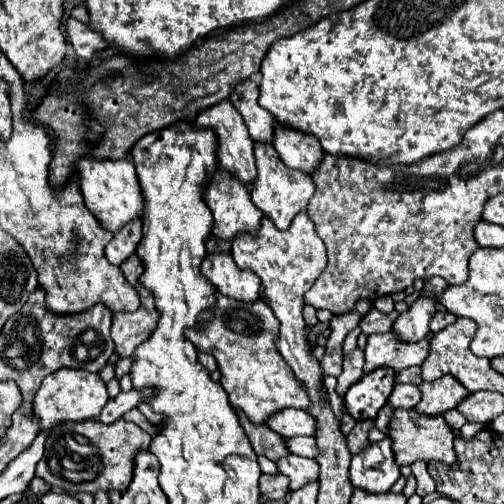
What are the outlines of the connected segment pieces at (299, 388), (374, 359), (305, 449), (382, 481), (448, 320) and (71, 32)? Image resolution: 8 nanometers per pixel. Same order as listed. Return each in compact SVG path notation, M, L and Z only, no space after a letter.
M216 296L218 304L214 312L206 312L200 320L210 322L204 328L190 328L186 332L188 340L200 350L216 358L218 370L222 372L222 388L228 392L234 410L242 410L252 424L266 424L268 418L284 408L304 408L312 404L304 384L292 376L292 368L284 362L276 348L278 320L262 300L238 302L228 296Z
M386 332L386 334L370 334L366 344L366 364L364 372L372 372L380 366L390 366L394 370L404 370L416 364L422 364L428 356L428 348L432 342L432 332L420 342L404 342L400 336Z
M296 436L296 438L288 438L288 450L292 454L304 456L304 458L316 458L316 452L320 452L316 438L308 438L308 436Z
M386 436L378 446L384 452L384 462L378 468L366 468L364 466L364 454L354 454L350 464L350 480L354 488L362 488L366 492L386 492L392 488L392 484L400 478L400 466L396 464L394 452L392 452L392 440Z
M436 312L436 316L434 316L432 322L430 322L430 330L432 330L432 332L440 332L440 330L444 330L446 326L454 324L456 320L458 320L458 316L452 316L450 312Z
M68 18L68 22L66 22L66 34L68 34L68 40L72 42L76 54L80 58L86 58L86 60L94 58L96 50L104 50L108 46L98 32L94 32L86 24L78 22L76 18Z

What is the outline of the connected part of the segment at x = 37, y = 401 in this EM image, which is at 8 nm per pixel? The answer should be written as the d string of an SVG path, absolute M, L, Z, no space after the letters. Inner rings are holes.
M60 368L52 372L48 378L44 378L42 388L38 390L38 396L34 398L34 414L40 418L42 428L50 428L52 424L60 420L72 420L82 422L92 416L98 416L108 402L106 384L100 380L98 374L92 374L88 370L74 370L74 368Z

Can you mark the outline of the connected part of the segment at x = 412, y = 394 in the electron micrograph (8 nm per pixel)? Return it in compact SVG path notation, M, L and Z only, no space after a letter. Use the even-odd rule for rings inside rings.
M396 384L388 398L390 406L406 408L406 410L414 408L418 402L420 402L420 390L414 384Z

